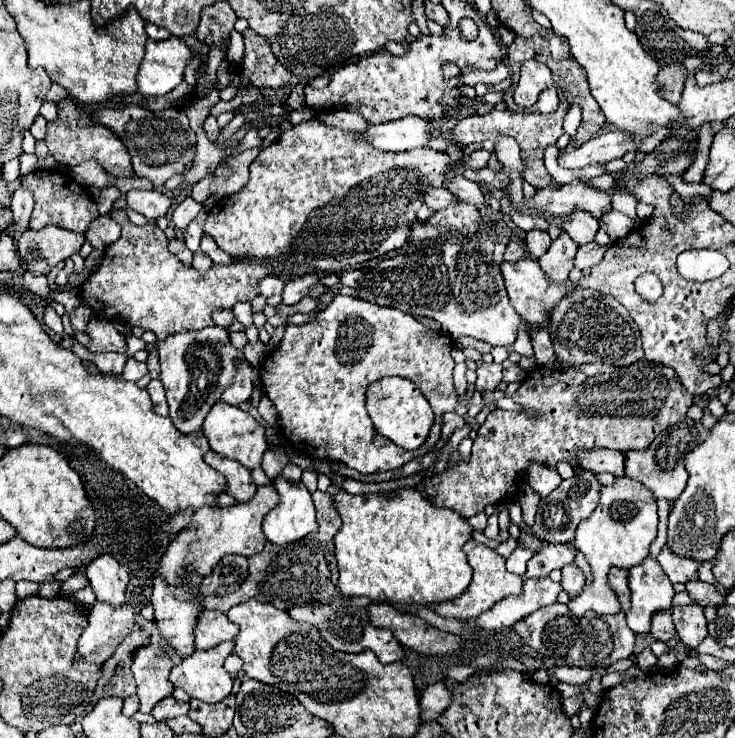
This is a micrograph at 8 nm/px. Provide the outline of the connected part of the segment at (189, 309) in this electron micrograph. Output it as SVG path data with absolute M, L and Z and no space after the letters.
M111 211L111 217L121 225L121 237L109 245L109 255L103 257L101 267L93 273L81 287L83 303L89 305L97 317L113 319L113 317L127 317L129 323L135 327L149 329L157 335L157 341L163 341L167 335L179 331L197 331L205 329L211 323L211 313L215 309L233 307L237 301L251 301L253 295L259 293L259 281L273 273L271 265L265 261L233 261L229 265L215 265L209 273L199 273L193 267L183 265L173 253L167 249L167 237L157 225L143 225L137 227L127 219L125 211Z

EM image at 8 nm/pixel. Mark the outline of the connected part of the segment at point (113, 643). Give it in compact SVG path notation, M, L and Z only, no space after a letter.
M95 603L89 613L89 625L79 637L77 655L85 663L101 665L129 635L133 623L135 623L135 605L127 603L121 609L113 609L111 605Z

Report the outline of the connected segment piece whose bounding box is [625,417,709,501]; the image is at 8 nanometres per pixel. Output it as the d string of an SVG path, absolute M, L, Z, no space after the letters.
M685 419L677 425L671 425L669 429L665 429L645 451L627 451L625 453L625 475L633 477L637 481L641 481L647 489L651 489L655 493L657 499L669 499L675 501L689 479L689 473L685 469L685 455L689 451L693 451L699 443L703 443L709 437L709 429L701 425L701 421L693 421L693 419Z

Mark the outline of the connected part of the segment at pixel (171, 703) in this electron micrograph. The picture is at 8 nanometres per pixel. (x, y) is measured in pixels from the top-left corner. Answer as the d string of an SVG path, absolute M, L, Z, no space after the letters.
M173 695L171 697L165 697L161 703L157 703L151 711L151 715L157 719L157 721L165 721L169 717L179 717L179 715L187 715L189 713L189 703L183 703L183 701L177 701Z

